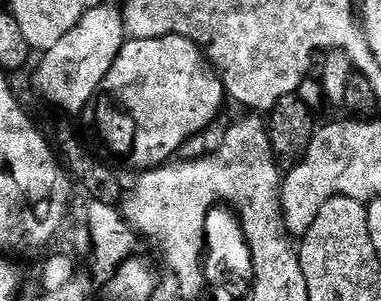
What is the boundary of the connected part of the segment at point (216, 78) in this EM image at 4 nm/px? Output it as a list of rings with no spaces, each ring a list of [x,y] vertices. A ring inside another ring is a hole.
[[[178,34],[158,38],[129,38],[119,56],[115,56],[111,72],[103,76],[97,95],[85,107],[83,119],[86,128],[97,133],[101,141],[100,153],[106,159],[114,163],[122,162],[130,166],[133,172],[144,172],[176,159],[191,136],[206,133],[210,129],[209,125],[220,116],[225,102],[227,95],[221,75],[210,66],[205,53],[189,38]]]

